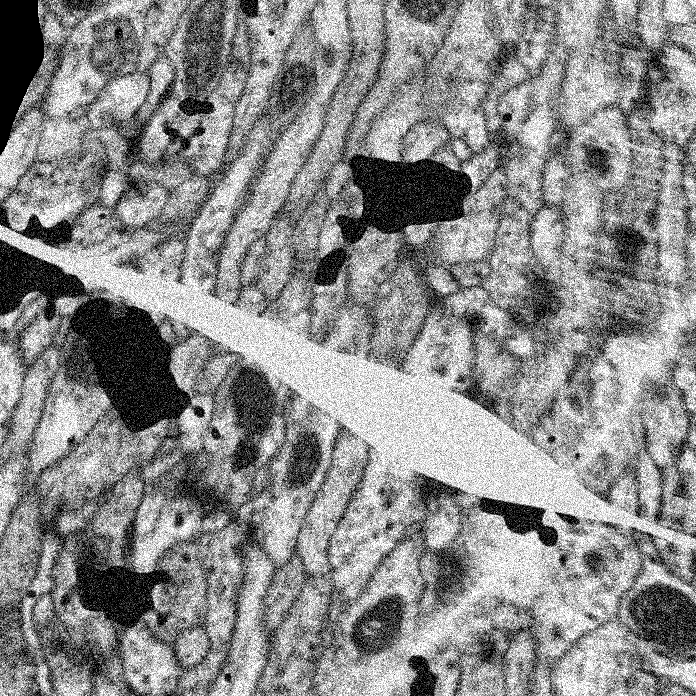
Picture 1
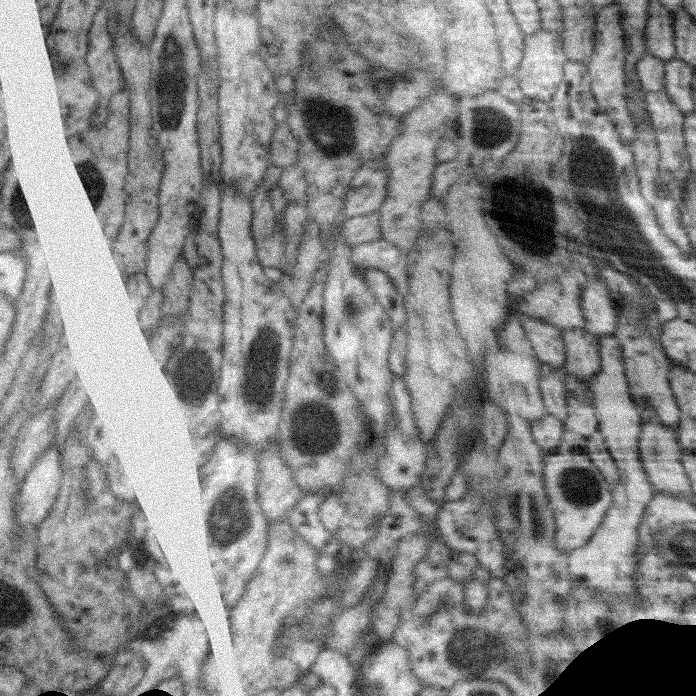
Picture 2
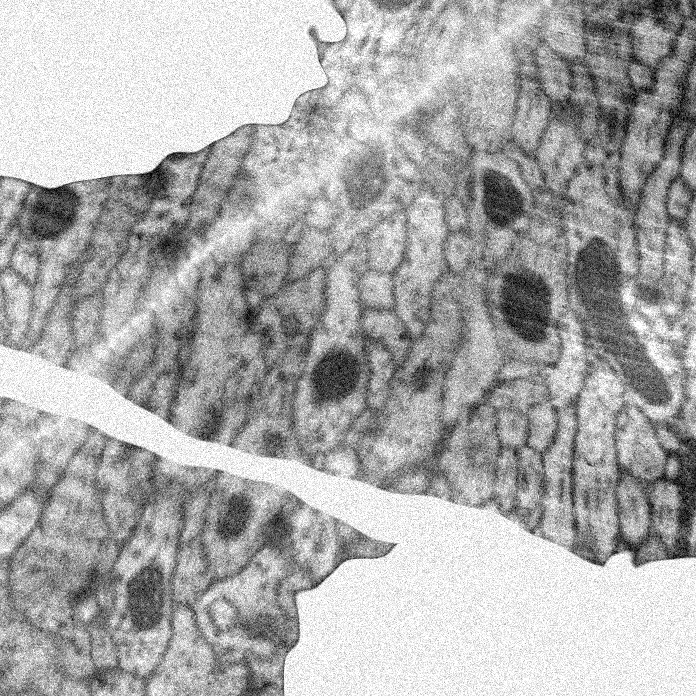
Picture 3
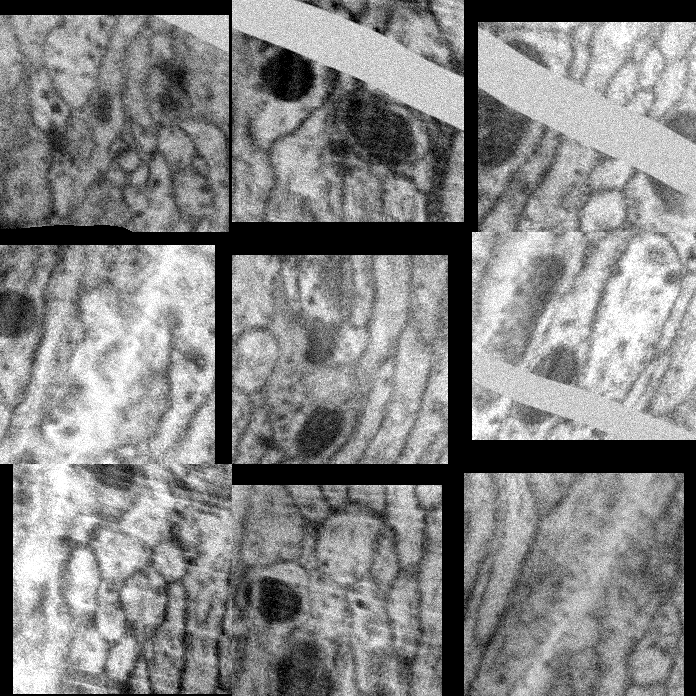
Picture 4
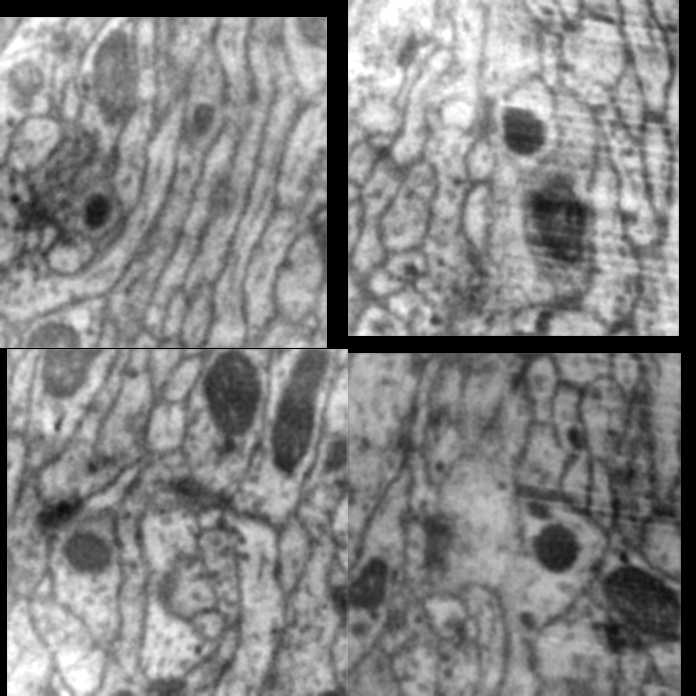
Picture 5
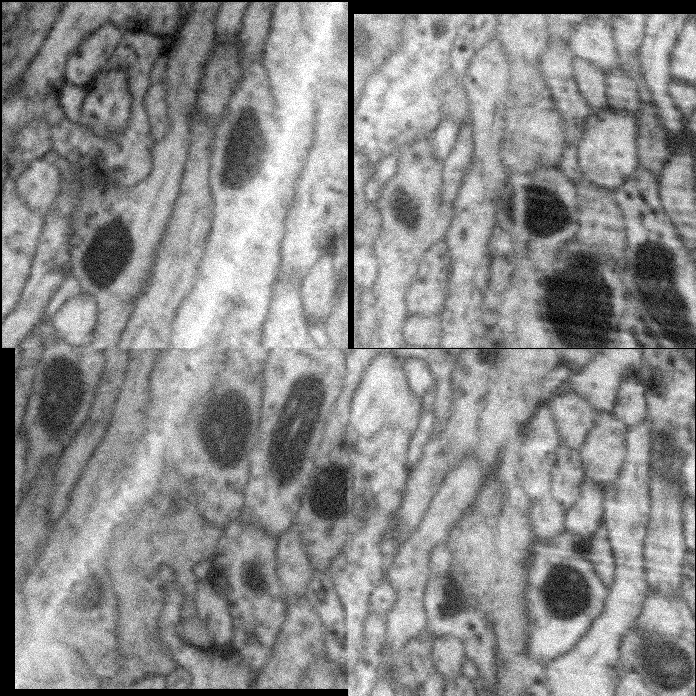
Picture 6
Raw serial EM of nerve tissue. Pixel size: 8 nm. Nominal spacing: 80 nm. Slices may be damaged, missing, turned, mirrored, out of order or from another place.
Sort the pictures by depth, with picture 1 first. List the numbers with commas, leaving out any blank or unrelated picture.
1, 5, 4, 6, 2, 3

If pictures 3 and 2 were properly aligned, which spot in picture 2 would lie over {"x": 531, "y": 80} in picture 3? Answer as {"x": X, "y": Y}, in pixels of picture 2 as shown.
{"x": 506, "y": 27}

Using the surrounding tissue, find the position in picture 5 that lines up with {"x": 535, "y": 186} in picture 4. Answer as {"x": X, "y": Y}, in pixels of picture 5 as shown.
{"x": 101, "y": 408}

